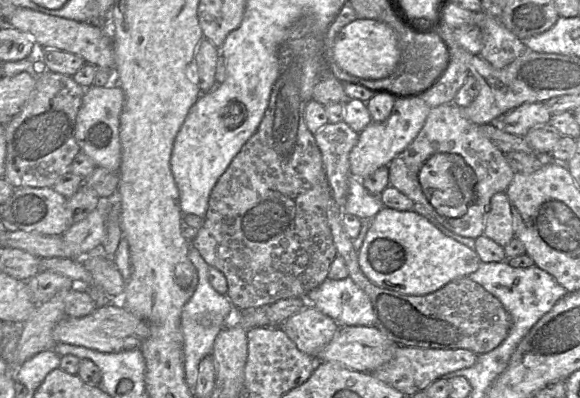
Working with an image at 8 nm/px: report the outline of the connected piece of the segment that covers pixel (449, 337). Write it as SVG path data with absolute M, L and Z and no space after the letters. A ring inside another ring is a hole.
M333 198L327 211L327 219L338 255L345 260L349 278L370 298L376 315L376 328L396 345L420 349L467 349L479 355L497 348L508 336L512 325L509 312L497 297L469 277L455 279L439 290L427 295L404 295L373 284L360 268L358 251L354 249L353 240L344 231L342 217L342 209Z

